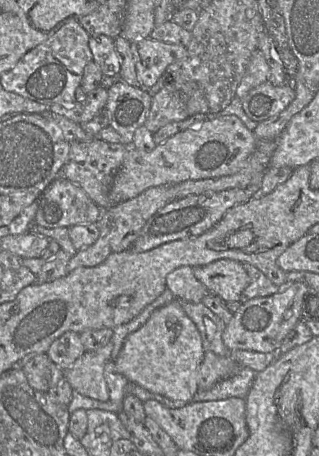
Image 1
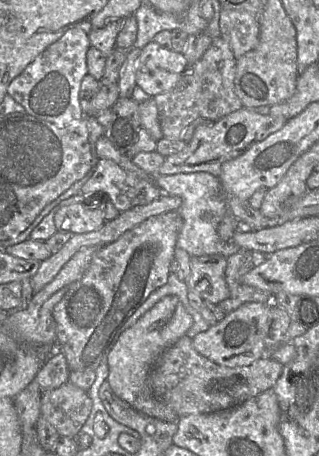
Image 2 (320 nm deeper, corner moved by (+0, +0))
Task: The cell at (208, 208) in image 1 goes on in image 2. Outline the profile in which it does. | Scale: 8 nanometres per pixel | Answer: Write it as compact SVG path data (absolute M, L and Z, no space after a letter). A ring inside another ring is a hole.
M170 211L142 221L124 232L116 241L100 247L80 279L72 283L53 309L56 322L57 347L66 358L70 371L96 371L103 355L111 351L122 325L169 276L169 265L174 257L176 241L183 224L178 211Z

